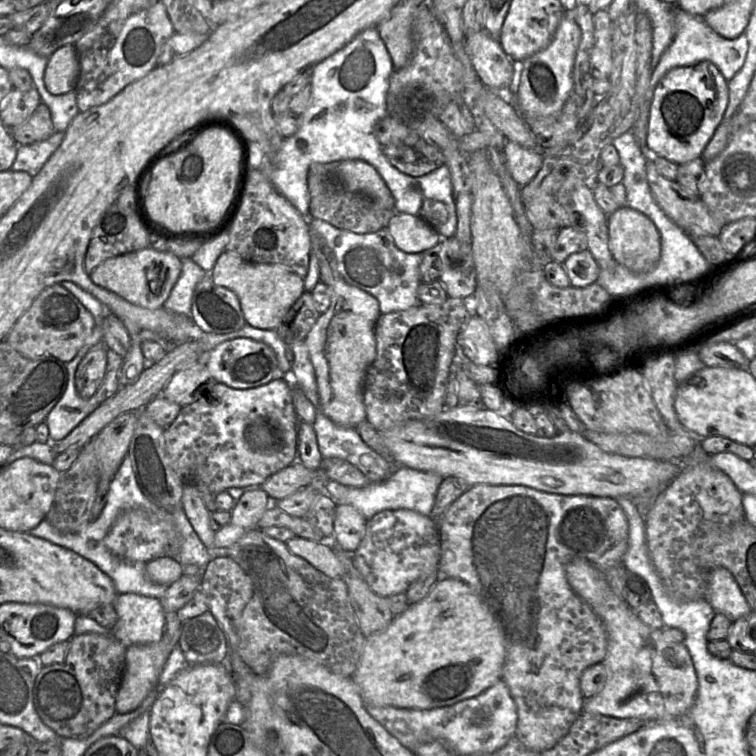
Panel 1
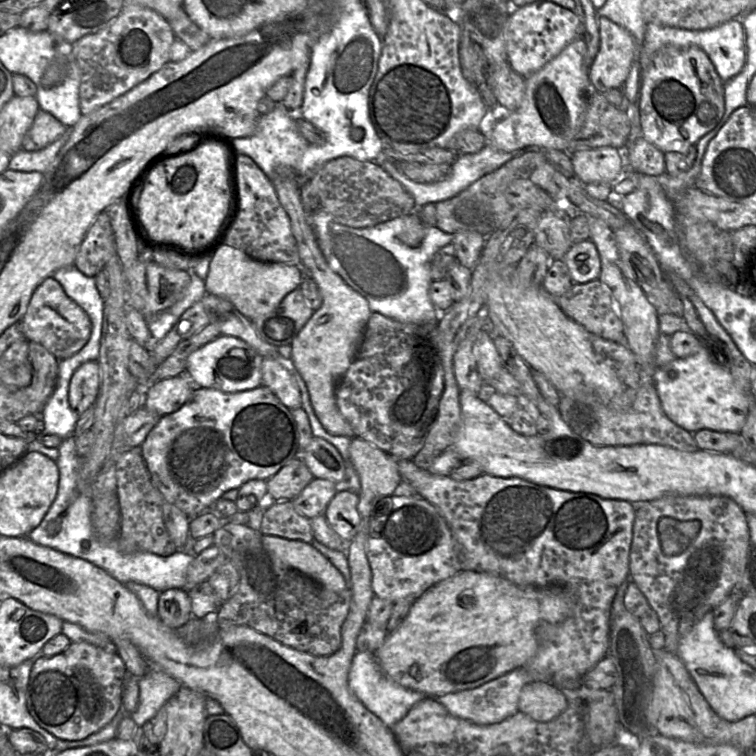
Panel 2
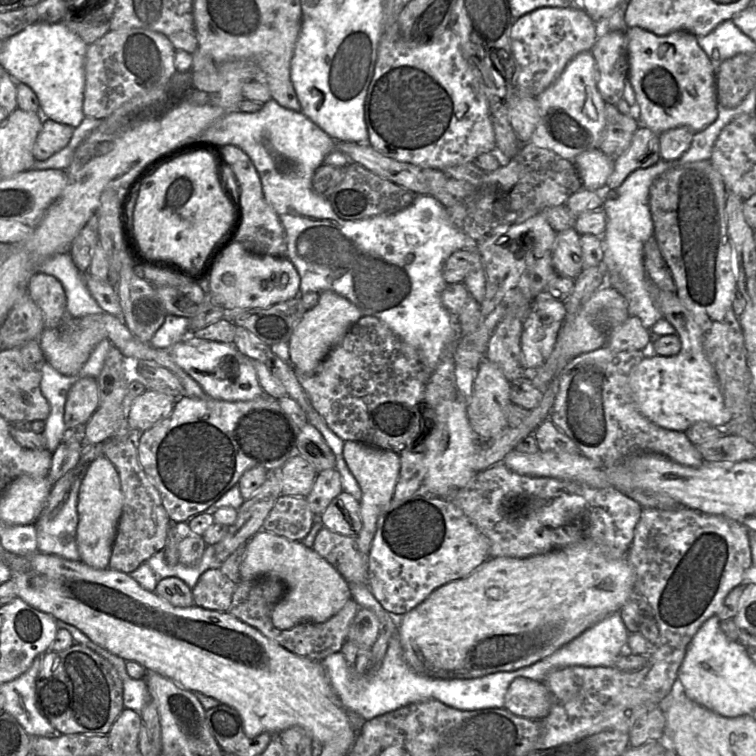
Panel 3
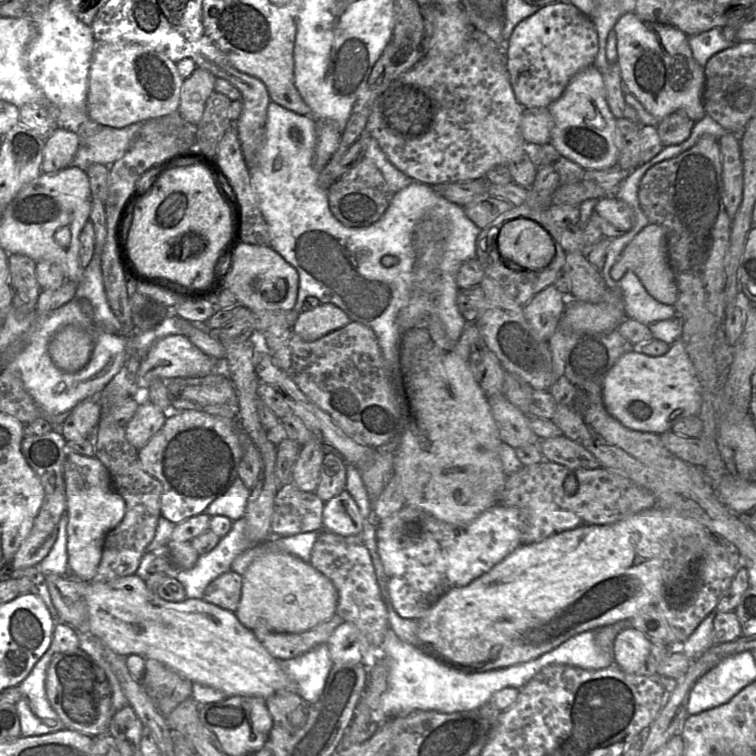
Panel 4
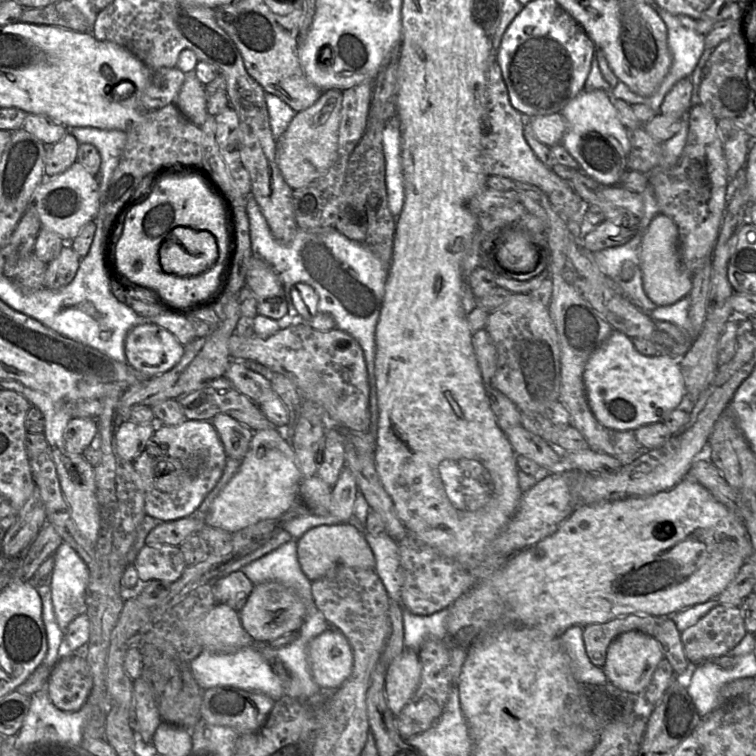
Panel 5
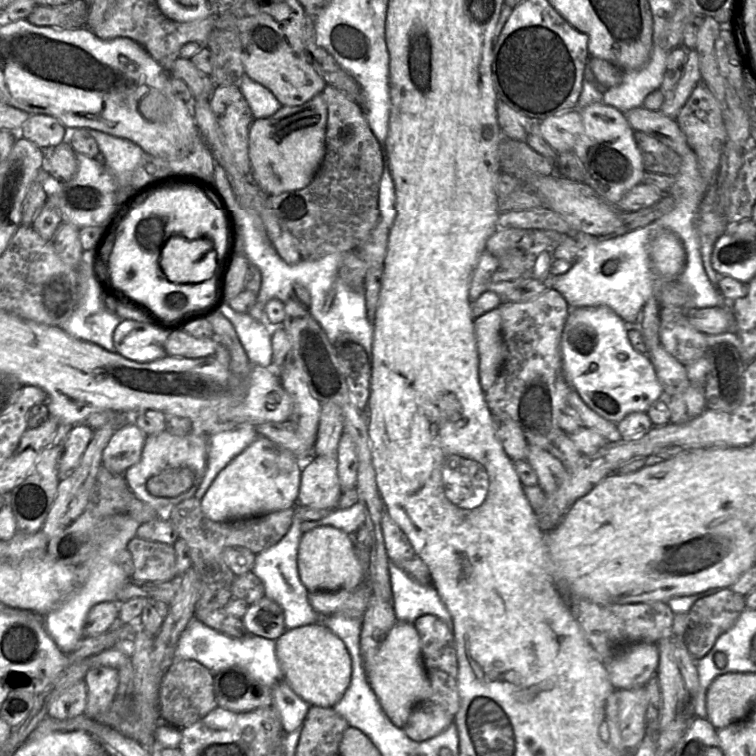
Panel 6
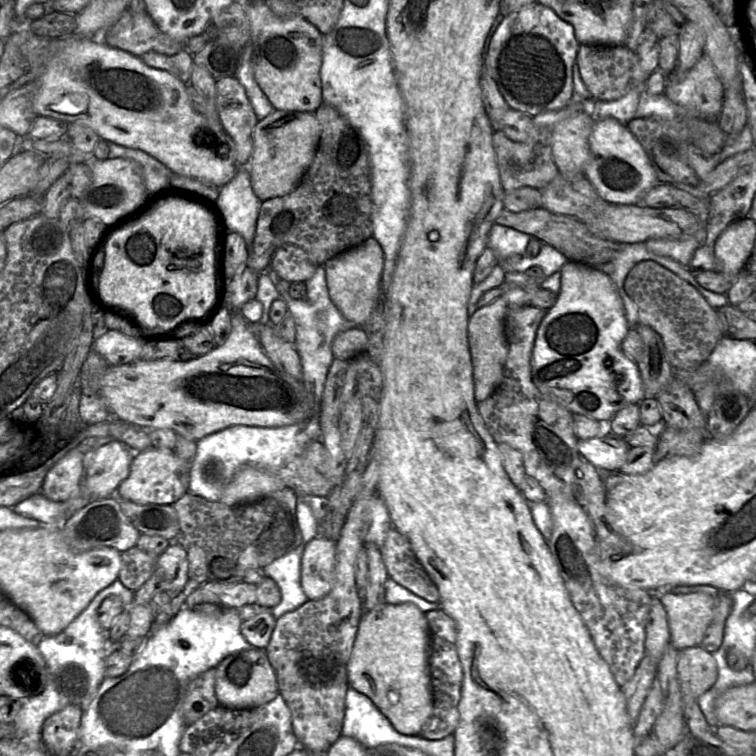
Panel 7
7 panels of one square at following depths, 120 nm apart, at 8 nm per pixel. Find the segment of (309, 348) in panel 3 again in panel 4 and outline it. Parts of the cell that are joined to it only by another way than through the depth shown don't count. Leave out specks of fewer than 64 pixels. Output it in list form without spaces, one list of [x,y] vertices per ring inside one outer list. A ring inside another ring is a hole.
[[[320,303],[308,311],[301,311],[292,331],[305,341],[315,341],[349,324],[351,319],[332,303]]]

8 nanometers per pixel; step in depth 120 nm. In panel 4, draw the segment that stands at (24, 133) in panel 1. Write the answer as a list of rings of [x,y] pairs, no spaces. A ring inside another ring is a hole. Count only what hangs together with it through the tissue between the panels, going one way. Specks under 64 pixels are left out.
[[[61,127],[45,138],[43,146],[42,173],[55,173],[73,161],[80,145],[78,135]]]

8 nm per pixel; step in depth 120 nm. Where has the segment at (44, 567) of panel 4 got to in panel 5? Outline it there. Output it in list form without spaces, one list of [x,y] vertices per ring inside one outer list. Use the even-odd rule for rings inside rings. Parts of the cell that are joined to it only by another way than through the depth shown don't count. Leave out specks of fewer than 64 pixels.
[[[63,540],[53,555],[55,565],[52,574],[41,584],[51,589],[55,619],[64,633],[70,622],[86,611],[89,571],[78,553]]]

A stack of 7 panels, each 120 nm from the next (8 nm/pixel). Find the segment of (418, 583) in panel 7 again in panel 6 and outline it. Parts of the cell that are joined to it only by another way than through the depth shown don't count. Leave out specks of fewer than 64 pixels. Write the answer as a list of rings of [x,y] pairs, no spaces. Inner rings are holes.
[[[386,509],[382,514],[382,531],[389,561],[419,584],[433,585],[428,567],[415,552],[406,533],[396,524]]]

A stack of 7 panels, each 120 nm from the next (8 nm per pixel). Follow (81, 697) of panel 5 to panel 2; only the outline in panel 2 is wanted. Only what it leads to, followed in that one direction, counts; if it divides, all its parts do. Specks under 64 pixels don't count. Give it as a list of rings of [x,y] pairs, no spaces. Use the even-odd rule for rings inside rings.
[[[72,642],[62,653],[47,657],[38,655],[30,673],[27,688],[27,708],[33,719],[57,739],[80,741],[99,732],[122,709],[125,663],[118,653],[109,653],[88,642]]]

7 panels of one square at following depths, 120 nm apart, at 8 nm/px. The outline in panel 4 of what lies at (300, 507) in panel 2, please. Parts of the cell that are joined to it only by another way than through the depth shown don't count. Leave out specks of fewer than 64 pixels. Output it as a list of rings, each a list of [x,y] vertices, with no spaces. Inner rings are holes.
[[[327,450],[320,470],[320,479],[315,493],[325,503],[345,490],[347,463],[335,451]]]

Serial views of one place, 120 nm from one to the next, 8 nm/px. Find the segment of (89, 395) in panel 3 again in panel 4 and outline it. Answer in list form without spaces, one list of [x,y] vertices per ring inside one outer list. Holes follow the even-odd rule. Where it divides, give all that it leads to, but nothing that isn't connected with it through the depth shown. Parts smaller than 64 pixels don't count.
[[[96,398],[80,402],[62,423],[62,435],[67,442],[91,437],[98,425],[100,414],[101,407]]]

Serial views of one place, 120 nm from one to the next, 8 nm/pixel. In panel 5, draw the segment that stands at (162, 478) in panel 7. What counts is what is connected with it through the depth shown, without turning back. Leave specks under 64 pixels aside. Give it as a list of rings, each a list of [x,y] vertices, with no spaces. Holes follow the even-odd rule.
[[[186,419],[179,425],[167,426],[157,424],[145,450],[133,462],[135,470],[142,478],[145,488],[146,514],[159,521],[174,521],[186,518],[197,513],[206,496],[214,489],[221,479],[228,456],[219,435],[211,421],[198,421]],[[179,471],[182,473],[181,486],[170,493],[162,492],[154,486],[154,479],[163,474]]]

